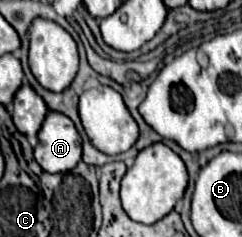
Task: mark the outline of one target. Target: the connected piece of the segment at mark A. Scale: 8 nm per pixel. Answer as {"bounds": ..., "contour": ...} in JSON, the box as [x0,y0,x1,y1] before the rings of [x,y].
{"bounds":[35,113,81,173],"contour":[[[47,113],[43,127],[39,131],[39,145],[35,147],[35,161],[47,171],[47,173],[63,173],[71,171],[81,161],[81,137],[63,113]]]}

